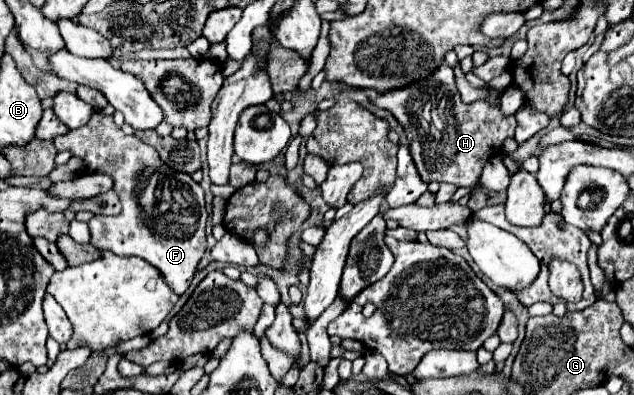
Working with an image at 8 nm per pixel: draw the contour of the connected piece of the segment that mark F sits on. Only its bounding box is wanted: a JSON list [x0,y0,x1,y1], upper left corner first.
[53,111,207,297]

